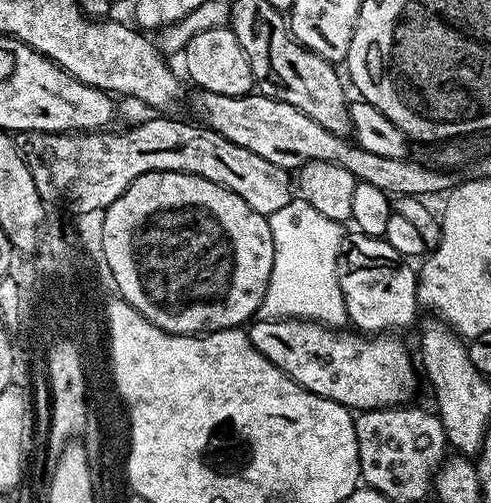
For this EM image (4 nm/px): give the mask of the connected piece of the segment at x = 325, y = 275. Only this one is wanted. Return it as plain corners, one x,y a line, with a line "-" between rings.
293,199
285,203
281,211
270,213
267,222
273,235
273,271
269,275
267,290
259,304
258,316
264,321
302,319
328,327
346,326
347,308
337,275
337,255
345,236
344,226
338,221
328,219
326,215
321,215
317,207
302,199

